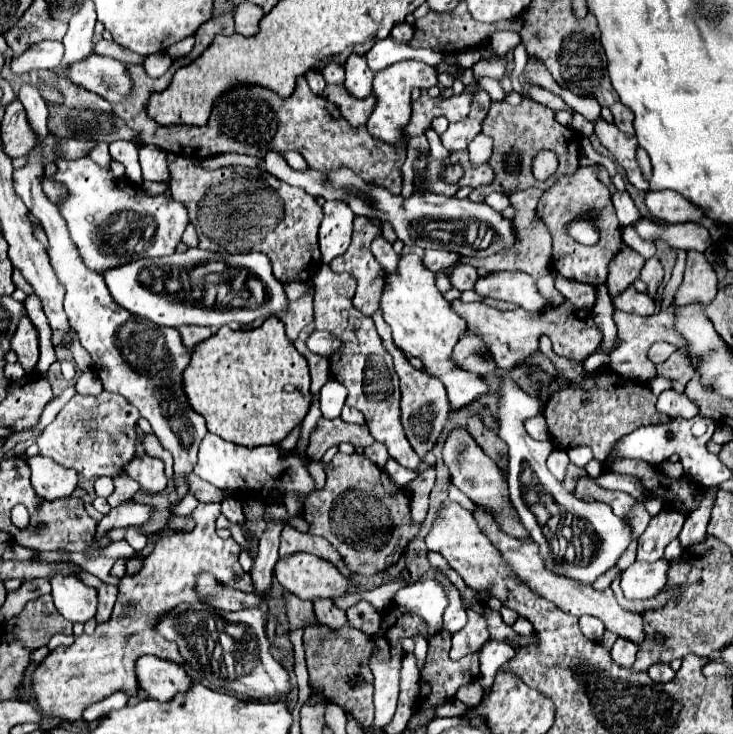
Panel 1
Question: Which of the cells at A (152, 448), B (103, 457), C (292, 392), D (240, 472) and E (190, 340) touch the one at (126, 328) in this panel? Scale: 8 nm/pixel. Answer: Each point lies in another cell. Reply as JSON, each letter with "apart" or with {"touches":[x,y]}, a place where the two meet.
{"A":{"touches":[165,448]},"B":{"touches":[125,399]},"C":{"touches":[188,397]},"D":{"touches":[197,451]},"E":{"touches":[182,340]}}

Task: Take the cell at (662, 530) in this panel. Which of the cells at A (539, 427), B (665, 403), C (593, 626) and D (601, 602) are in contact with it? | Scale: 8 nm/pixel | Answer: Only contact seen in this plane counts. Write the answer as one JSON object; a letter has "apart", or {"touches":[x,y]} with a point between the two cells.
{"A":"apart","B":"apart","C":"apart","D":"apart"}

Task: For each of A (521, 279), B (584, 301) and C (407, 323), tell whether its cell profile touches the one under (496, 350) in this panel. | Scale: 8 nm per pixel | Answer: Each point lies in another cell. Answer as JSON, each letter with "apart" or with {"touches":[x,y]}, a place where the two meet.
{"A":{"touches":[531,310]},"B":{"touches":[576,307]},"C":{"touches":[459,316]}}

